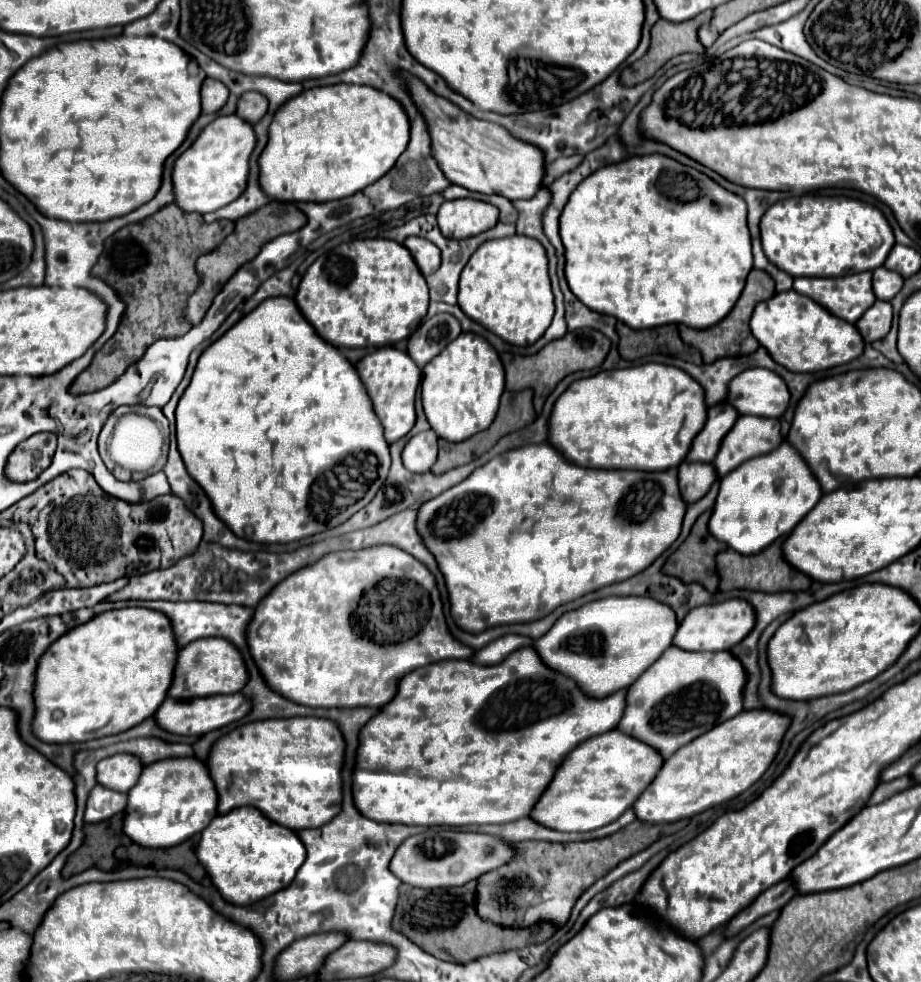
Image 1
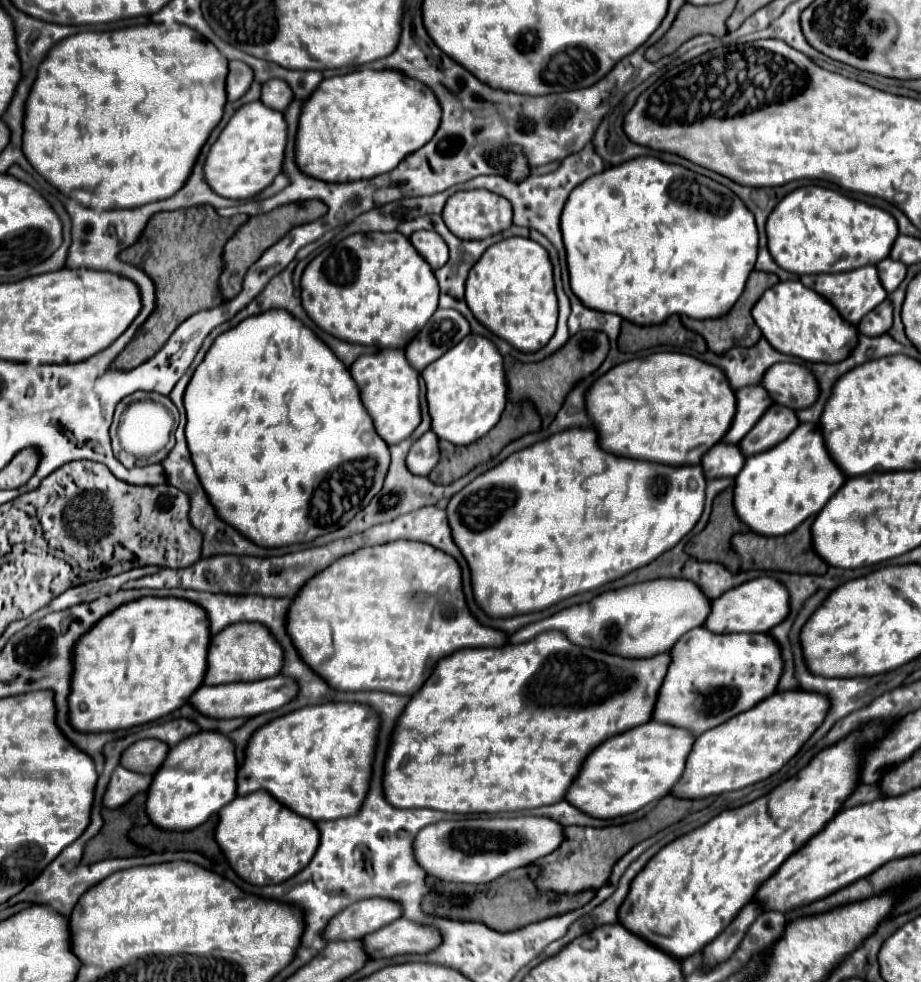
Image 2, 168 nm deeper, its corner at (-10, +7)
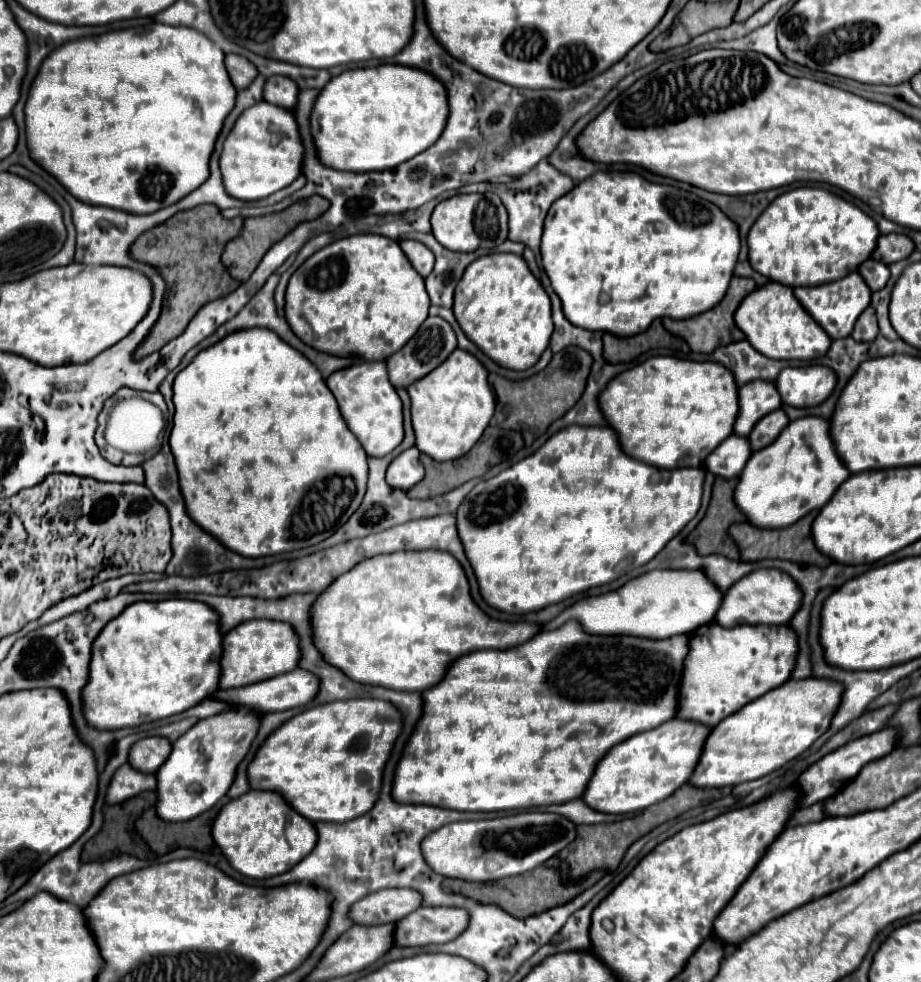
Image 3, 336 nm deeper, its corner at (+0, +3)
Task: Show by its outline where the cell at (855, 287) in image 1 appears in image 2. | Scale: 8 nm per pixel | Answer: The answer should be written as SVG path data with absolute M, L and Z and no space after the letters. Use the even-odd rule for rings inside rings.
M873 265L853 269L849 273L831 273L831 275L803 275L801 283L819 295L823 295L831 305L841 313L841 317L853 325L857 325L871 309L875 309L881 301L887 299L887 293L879 281L877 269Z

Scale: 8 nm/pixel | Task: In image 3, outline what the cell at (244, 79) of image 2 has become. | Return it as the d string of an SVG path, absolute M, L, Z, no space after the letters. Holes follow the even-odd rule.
M231 53L231 55L225 57L225 63L227 63L227 71L229 71L229 75L231 75L233 85L235 85L239 91L245 89L245 87L257 77L255 65L251 65L251 61L245 61L243 55Z

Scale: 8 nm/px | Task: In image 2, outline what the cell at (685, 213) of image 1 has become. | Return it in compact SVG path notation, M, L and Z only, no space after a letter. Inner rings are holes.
M635 157L633 161L625 161L621 165L611 165L603 173L589 177L589 181L577 185L573 193L569 195L569 201L565 203L565 209L561 213L561 233L567 249L567 265L569 265L569 277L571 277L571 289L573 293L583 301L583 305L591 309L599 309L605 313L617 313L627 321L633 321L637 325L659 325L669 315L679 313L693 319L715 319L725 315L735 301L741 297L745 283L749 279L749 273L755 269L757 261L757 227L753 213L745 207L745 203L725 185L713 181L711 177L699 175L691 169L685 169L681 165L665 163L657 157Z

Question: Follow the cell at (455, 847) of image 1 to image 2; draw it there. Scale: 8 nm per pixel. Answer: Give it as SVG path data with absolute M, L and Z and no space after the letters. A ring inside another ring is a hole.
M545 817L515 819L459 819L427 825L413 841L413 855L427 875L455 883L487 883L499 875L525 867L555 851L563 841L563 827Z

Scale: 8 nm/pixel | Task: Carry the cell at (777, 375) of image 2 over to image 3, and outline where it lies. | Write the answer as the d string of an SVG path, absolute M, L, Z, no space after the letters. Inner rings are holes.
M787 367L777 377L777 387L783 403L791 407L815 407L821 405L835 389L837 377L831 367Z

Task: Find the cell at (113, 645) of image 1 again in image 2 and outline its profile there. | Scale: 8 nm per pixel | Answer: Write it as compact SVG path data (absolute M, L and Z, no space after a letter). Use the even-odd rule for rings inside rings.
M143 597L131 603L123 603L117 611L107 613L101 623L95 623L95 627L81 635L71 651L73 673L71 691L67 697L71 727L81 733L129 729L179 709L203 683L209 637L209 621L205 611L185 599Z

